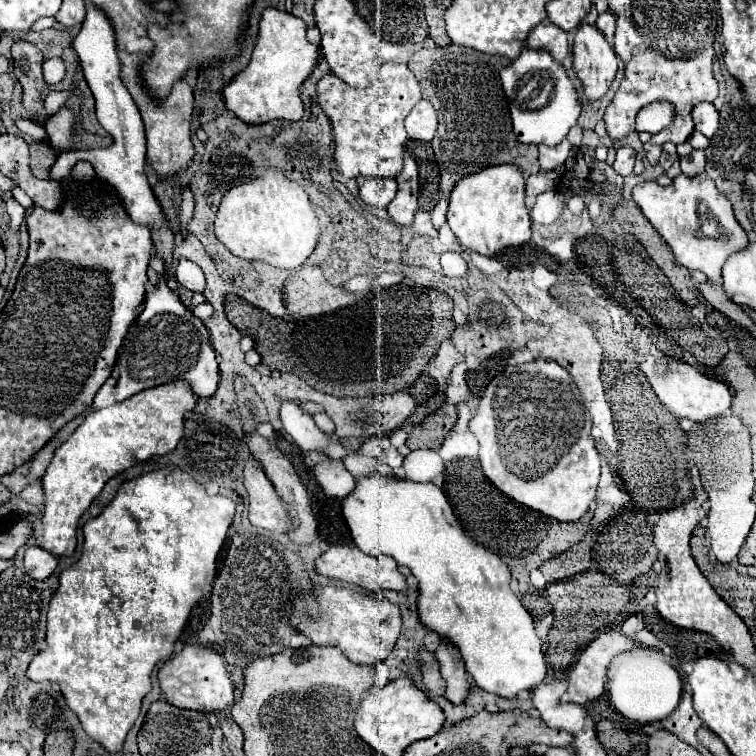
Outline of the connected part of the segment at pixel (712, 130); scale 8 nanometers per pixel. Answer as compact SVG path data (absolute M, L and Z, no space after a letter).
M702 102L692 110L694 126L700 130L706 138L712 138L718 130L718 110L710 102Z

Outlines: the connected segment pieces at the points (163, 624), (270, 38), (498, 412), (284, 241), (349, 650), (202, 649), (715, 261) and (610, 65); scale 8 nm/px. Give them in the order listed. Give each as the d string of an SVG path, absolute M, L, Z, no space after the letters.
M158 470L124 482L102 514L84 524L82 556L60 574L60 586L50 600L48 648L30 662L26 676L32 682L56 682L86 734L106 750L122 750L124 738L140 714L142 698L152 688L150 674L156 662L170 658L192 606L212 590L216 556L226 540L234 512L234 500L210 496L186 472Z
M266 8L260 20L260 34L252 60L226 88L224 102L230 112L234 112L242 122L264 124L270 120L300 120L304 106L298 94L300 84L312 74L318 62L318 46L306 38L308 26L282 10Z
M534 360L534 362L520 364L520 366L504 370L500 376L496 376L492 380L492 384L488 384L484 396L480 398L480 408L478 408L478 418L476 420L478 420L476 434L478 434L478 442L480 442L478 460L480 460L480 466L482 466L484 474L486 474L486 478L488 480L494 478L494 484L500 488L500 492L514 498L516 502L522 502L524 506L528 506L532 510L548 514L548 516L552 516L552 518L556 518L560 522L574 522L574 520L582 518L588 512L590 502L596 496L596 486L598 486L598 480L600 480L600 464L596 462L596 446L594 446L594 438L590 434L592 420L590 420L590 416L588 416L588 412L584 408L584 400L582 400L580 392L576 390L576 384L572 382L570 374L562 366L558 366L552 360Z
M266 170L262 178L230 188L214 220L216 238L238 258L262 260L274 268L298 268L314 252L320 238L320 222L308 194L278 170Z
M324 586L318 592L298 594L298 600L292 612L292 626L296 626L296 630L300 630L302 634L310 636L312 644L338 646L348 656L348 660L352 660L354 664L378 664L386 660L386 656L392 652L392 646L396 644L396 638L400 634L400 610L396 604L388 602L386 598L364 596L350 588Z
M184 646L180 654L166 660L158 670L160 688L166 694L166 702L178 708L200 710L200 712L218 712L228 708L234 702L234 684L228 678L222 656L206 646Z
M680 174L670 186L660 186L656 180L644 180L632 190L632 200L668 242L676 262L688 270L704 272L712 284L720 284L720 270L726 258L748 244L746 232L734 218L732 204L716 190L708 174L696 178Z
M580 26L578 28L576 38L574 38L572 68L574 68L574 74L578 76L578 80L582 82L582 90L584 90L584 96L588 102L596 102L608 92L608 88L616 76L616 68L618 68L616 62L618 60L616 60L614 48L606 42L606 38L594 26Z

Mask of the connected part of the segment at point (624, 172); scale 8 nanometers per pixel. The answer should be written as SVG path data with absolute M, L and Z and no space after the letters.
M622 146L616 152L616 160L612 164L612 168L620 174L620 176L628 176L634 170L634 160L636 160L636 152L630 146Z

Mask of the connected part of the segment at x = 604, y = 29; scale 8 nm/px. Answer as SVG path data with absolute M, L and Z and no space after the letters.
M610 10L598 16L598 20L596 20L596 28L598 28L606 38L608 38L608 42L610 42L610 44L614 42L614 28L616 28L616 20L614 20L614 14L612 14Z

